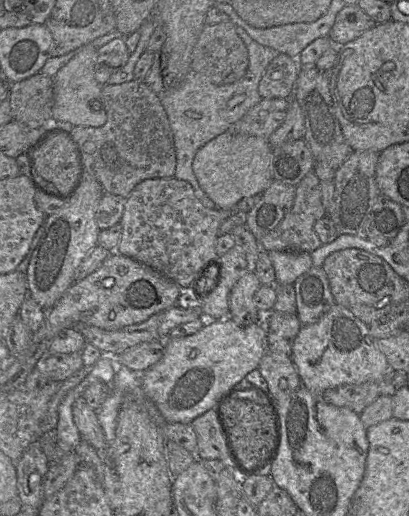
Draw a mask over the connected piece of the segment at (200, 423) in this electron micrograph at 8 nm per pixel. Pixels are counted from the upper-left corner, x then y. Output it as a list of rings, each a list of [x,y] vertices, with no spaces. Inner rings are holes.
[[[214,408],[192,420],[191,425],[197,437],[197,459],[226,460],[226,447]]]

